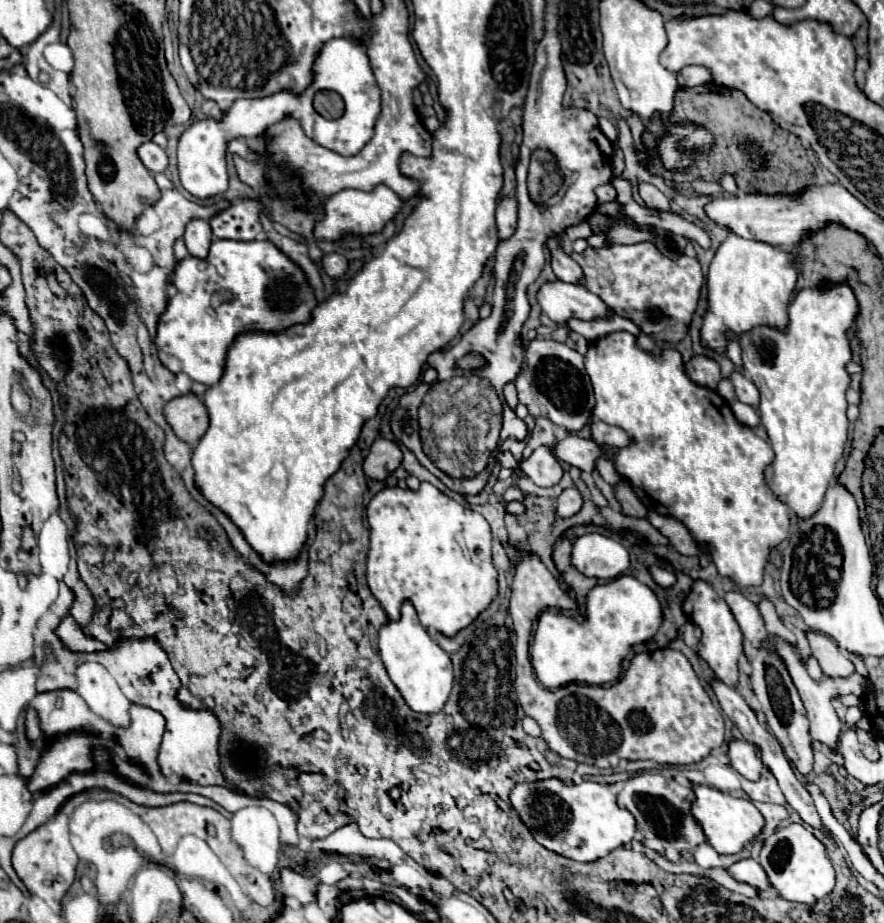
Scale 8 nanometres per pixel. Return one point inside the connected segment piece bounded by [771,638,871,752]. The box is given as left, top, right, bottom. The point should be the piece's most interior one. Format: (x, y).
(824, 725)

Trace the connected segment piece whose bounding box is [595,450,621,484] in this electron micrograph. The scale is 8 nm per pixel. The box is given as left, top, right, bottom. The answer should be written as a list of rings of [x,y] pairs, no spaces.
[[[603,450],[601,456],[597,458],[595,468],[597,468],[597,472],[601,474],[601,478],[603,478],[605,482],[609,482],[609,484],[617,484],[617,480],[621,480],[621,476],[617,474],[617,470],[615,470],[615,466],[613,466],[611,456],[607,456],[605,450]]]

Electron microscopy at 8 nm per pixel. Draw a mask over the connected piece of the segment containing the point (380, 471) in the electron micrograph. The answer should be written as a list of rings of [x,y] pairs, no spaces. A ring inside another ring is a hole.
[[[375,440],[367,458],[365,458],[365,464],[363,464],[363,470],[369,478],[373,480],[383,480],[387,478],[395,468],[399,468],[401,464],[401,450],[395,442],[387,442],[387,440]]]

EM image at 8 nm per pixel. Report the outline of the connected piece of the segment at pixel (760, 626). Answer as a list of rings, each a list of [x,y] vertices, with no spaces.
[[[729,592],[725,596],[725,600],[727,600],[727,604],[729,604],[743,636],[745,636],[745,640],[753,648],[759,648],[763,644],[763,640],[769,638],[769,634],[765,630],[765,624],[763,624],[763,618],[759,614],[759,608],[751,600],[747,600],[745,596],[741,596],[737,592]]]

